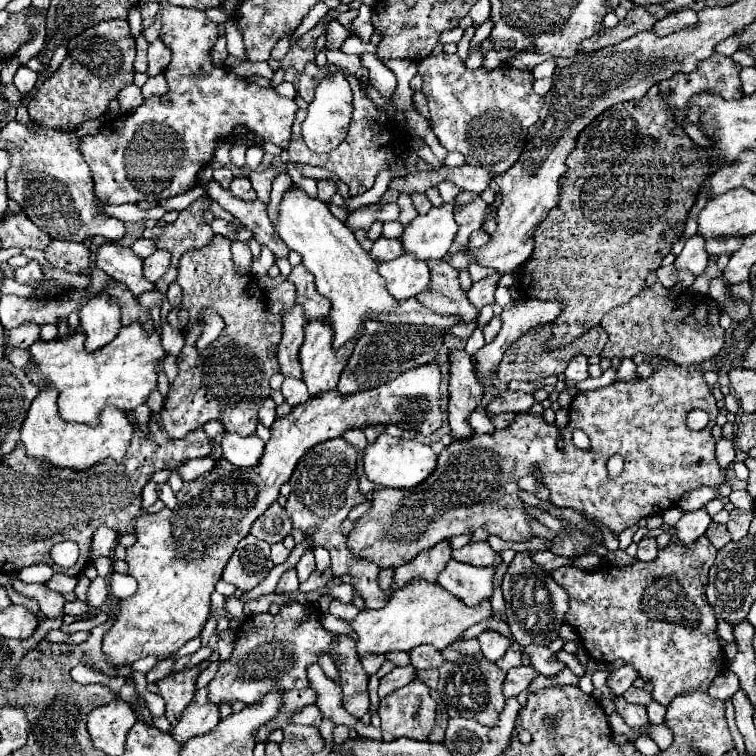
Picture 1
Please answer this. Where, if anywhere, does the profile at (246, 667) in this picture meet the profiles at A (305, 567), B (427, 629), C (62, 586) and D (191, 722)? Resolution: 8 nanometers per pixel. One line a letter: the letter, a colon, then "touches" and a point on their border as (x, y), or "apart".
A: apart
B: touches (356, 649)
C: apart
D: touches (209, 697)

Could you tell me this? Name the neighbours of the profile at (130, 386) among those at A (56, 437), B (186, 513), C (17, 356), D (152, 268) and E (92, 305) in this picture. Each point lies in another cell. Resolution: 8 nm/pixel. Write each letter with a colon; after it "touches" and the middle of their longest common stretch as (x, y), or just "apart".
A: touches (78, 421)
B: apart
C: touches (31, 356)
D: apart
E: touches (99, 347)

